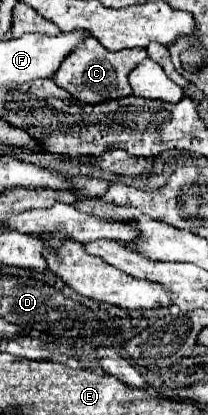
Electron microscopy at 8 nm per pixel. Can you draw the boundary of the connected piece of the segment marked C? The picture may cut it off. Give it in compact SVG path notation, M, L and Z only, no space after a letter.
M86 37L60 65L58 73L52 77L54 83L62 89L66 89L76 101L84 101L88 105L96 105L102 101L110 99L120 99L132 95L130 83L128 83L128 73L146 59L146 49L122 49L122 51L108 51L104 49L98 39Z

